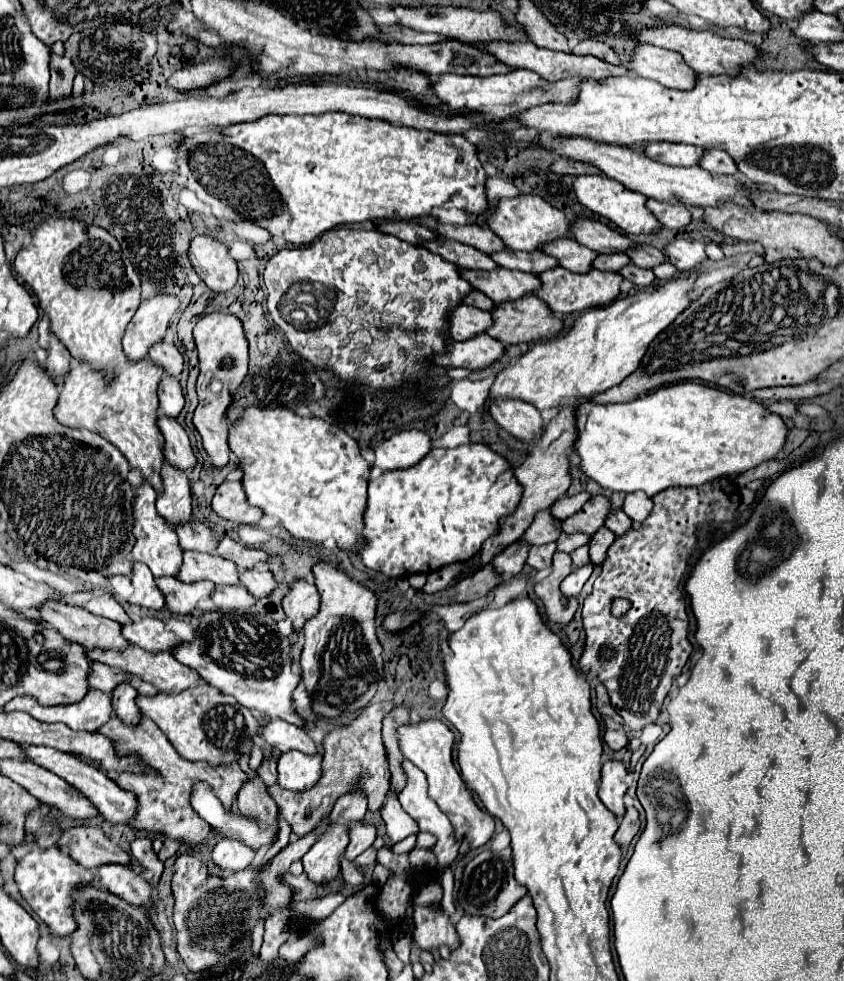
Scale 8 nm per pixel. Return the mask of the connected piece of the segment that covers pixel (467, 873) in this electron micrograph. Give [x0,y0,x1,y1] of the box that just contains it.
[458,849,526,919]

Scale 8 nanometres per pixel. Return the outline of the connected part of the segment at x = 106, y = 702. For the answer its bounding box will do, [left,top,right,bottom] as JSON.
[4,689,112,731]

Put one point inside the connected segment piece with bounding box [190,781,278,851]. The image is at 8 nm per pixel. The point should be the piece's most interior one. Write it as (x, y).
(229, 823)

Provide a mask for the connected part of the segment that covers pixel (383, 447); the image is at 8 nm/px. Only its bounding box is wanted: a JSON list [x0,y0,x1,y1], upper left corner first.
[374,429,430,471]

